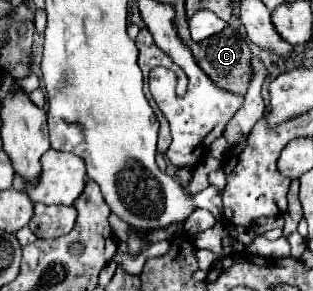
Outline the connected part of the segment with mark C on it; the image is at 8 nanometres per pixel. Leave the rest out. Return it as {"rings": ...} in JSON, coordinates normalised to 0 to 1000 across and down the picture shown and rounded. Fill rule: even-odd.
{"rings":[[[719,89],[706,110],[655,131],[649,144],[597,144],[617,172],[623,213],[661,247],[661,261],[674,261],[674,275],[687,275],[687,289],[700,289],[706,302],[725,302],[732,316],[764,316],[783,323],[802,282],[802,172],[789,151],[789,117],[776,103],[744,103],[738,89]]]}

